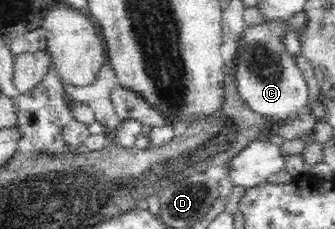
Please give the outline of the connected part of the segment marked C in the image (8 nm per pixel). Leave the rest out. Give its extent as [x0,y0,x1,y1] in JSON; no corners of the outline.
[236,22,310,122]

